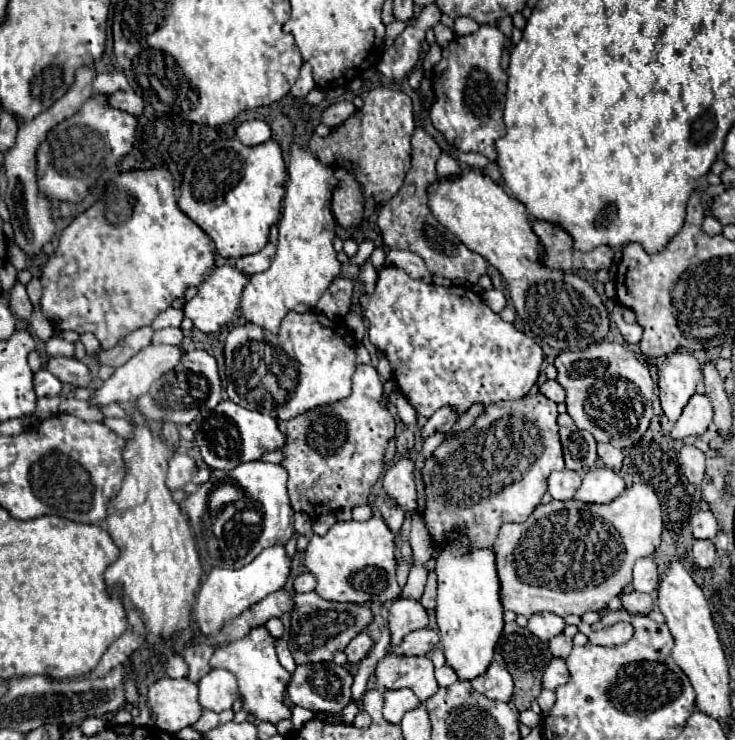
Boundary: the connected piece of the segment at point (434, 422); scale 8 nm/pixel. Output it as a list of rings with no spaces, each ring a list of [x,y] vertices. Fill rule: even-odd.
[[[441,407],[439,411],[435,411],[429,419],[427,419],[427,423],[423,425],[423,429],[421,429],[421,437],[423,439],[427,439],[429,435],[433,435],[433,433],[449,433],[451,431],[451,427],[453,427],[453,423],[457,421],[457,415],[455,415],[455,411],[451,411],[449,407]]]

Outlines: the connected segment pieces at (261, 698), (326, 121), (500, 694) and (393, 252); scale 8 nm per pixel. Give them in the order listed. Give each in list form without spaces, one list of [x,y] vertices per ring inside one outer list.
[[[265,627],[255,629],[249,637],[241,641],[233,641],[227,647],[221,647],[211,657],[211,667],[223,667],[237,677],[239,693],[243,697],[243,707],[255,715],[257,721],[279,723],[283,719],[291,719],[291,709],[285,705],[285,687],[289,685],[291,675],[277,661],[275,639],[269,635]]]
[[[345,101],[333,103],[331,107],[325,109],[325,113],[323,113],[323,117],[321,117],[321,123],[330,128],[334,128],[340,123],[343,123],[345,119],[349,119],[353,113],[355,113],[355,111],[353,111],[353,105],[351,105],[351,103],[345,103]]]
[[[491,663],[483,675],[471,679],[471,685],[489,699],[509,701],[513,695],[513,679],[509,671],[505,671],[505,667],[499,667],[497,663]]]
[[[389,249],[387,251],[387,263],[401,267],[403,271],[407,271],[411,277],[415,279],[425,279],[427,283],[431,283],[431,273],[425,267],[425,261],[413,253],[413,251],[401,251],[401,249]]]

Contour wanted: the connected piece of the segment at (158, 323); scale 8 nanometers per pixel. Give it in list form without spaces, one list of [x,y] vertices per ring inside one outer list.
[[[165,309],[161,315],[157,315],[157,319],[151,323],[153,329],[163,329],[163,327],[179,327],[183,319],[183,311],[181,309]]]

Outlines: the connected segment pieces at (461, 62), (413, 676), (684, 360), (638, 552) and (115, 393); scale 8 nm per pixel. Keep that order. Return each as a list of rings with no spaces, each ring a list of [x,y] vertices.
[[[481,25],[477,33],[455,37],[447,47],[443,47],[441,61],[433,67],[433,93],[435,103],[431,107],[431,123],[439,129],[447,139],[453,139],[453,145],[463,153],[481,153],[485,157],[497,157],[495,139],[505,135],[503,123],[503,103],[507,91],[507,73],[501,69],[501,53],[503,53],[503,31],[499,27]]]
[[[387,655],[375,667],[375,677],[381,689],[409,687],[421,703],[437,693],[439,685],[435,679],[433,663],[427,655],[423,657],[395,657]]]
[[[679,349],[665,357],[659,367],[659,397],[663,413],[671,423],[677,421],[687,401],[695,395],[701,377],[701,363],[693,353]]]
[[[635,483],[631,485],[629,489],[625,489],[617,499],[613,499],[611,503],[581,503],[577,499],[569,499],[569,501],[551,501],[549,505],[539,505],[527,521],[523,523],[505,523],[501,529],[499,529],[499,535],[493,543],[493,551],[495,551],[495,557],[497,557],[497,573],[499,573],[499,581],[501,581],[501,603],[505,609],[513,611],[513,613],[519,613],[519,615],[525,615],[525,617],[531,617],[533,613],[537,611],[551,611],[555,615],[583,615],[585,611],[603,611],[607,607],[607,603],[623,591],[623,587],[631,581],[631,571],[633,571],[633,565],[639,557],[645,557],[645,555],[651,555],[659,543],[661,543],[661,531],[663,531],[663,519],[661,519],[661,505],[659,505],[659,499],[653,491],[653,487],[645,485],[645,483]]]
[[[149,345],[145,349],[141,349],[133,359],[129,359],[125,365],[117,367],[113,371],[113,375],[101,383],[99,389],[93,391],[93,395],[89,397],[89,401],[93,405],[107,405],[107,403],[131,403],[135,401],[139,395],[143,395],[145,391],[149,391],[149,387],[167,371],[171,371],[173,367],[177,367],[177,363],[181,363],[185,351],[181,345],[173,347],[173,345]]]

